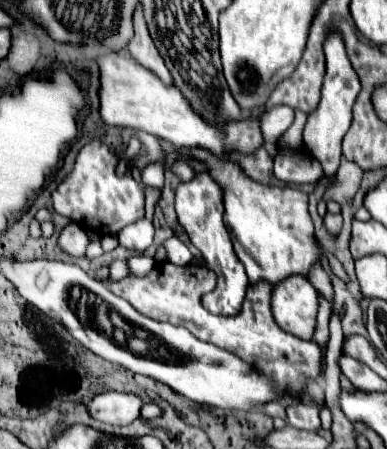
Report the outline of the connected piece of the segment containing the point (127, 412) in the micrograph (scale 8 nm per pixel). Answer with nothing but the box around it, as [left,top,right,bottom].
[87,391,143,427]

